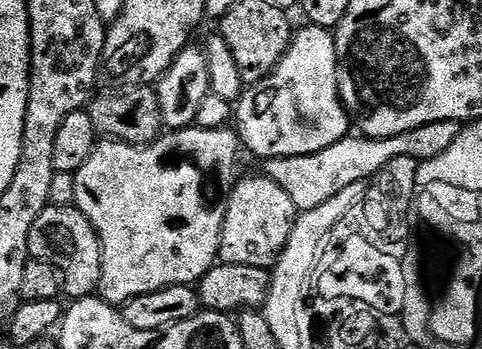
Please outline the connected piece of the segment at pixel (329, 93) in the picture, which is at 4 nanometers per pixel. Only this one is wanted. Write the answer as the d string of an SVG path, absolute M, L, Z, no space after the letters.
M306 23L305 28L298 27L293 33L293 41L289 44L285 57L275 66L275 70L269 76L264 76L258 84L248 85L242 91L240 100L235 104L235 131L239 137L240 143L253 156L258 156L261 162L274 160L275 158L295 158L296 156L306 156L315 154L319 150L327 150L327 146L335 146L340 140L344 140L351 132L351 112L345 109L345 104L341 101L341 76L343 80L343 61L337 55L337 37L330 29L320 28L314 24Z

